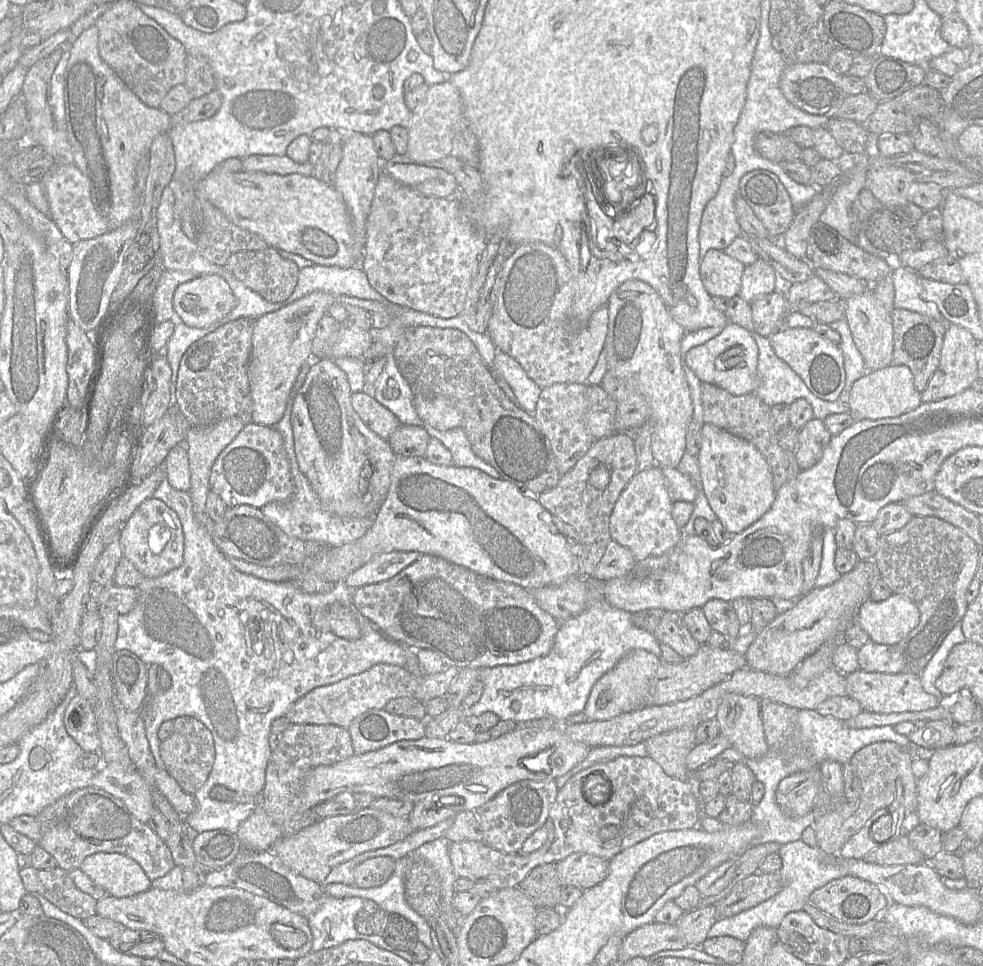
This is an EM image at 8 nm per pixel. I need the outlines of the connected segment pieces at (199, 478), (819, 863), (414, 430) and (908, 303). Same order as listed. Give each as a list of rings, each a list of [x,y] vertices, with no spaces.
[[[231,417],[221,420],[211,426],[196,428],[191,427],[186,433],[185,441],[188,445],[188,464],[190,470],[189,496],[193,512],[198,521],[205,527],[205,520],[210,518],[205,513],[207,494],[210,491],[209,477],[212,466],[219,454],[228,446],[232,440],[241,432],[246,424],[238,417]]]
[[[802,840],[781,845],[777,853],[782,859],[782,867],[779,871],[783,881],[782,890],[751,909],[716,920],[708,931],[709,938],[730,936],[746,942],[757,927],[767,926],[776,929],[788,913],[803,910],[803,906],[809,902],[809,896],[813,891],[832,880],[849,875],[845,863],[839,863],[840,860],[844,860],[843,858],[832,858],[831,856],[838,855],[827,855],[818,846],[811,847]]]
[[[399,425],[387,439],[396,456],[425,457],[430,436],[417,425]]]
[[[895,265],[893,266],[891,272],[891,278],[894,286],[895,308],[901,308],[901,309],[917,312],[923,316],[942,322],[945,327],[948,324],[950,324],[944,320],[942,314],[940,313],[937,305],[934,302],[925,301],[920,297],[920,292],[921,292],[920,276],[916,271],[913,271],[909,268],[905,268],[903,266]]]

